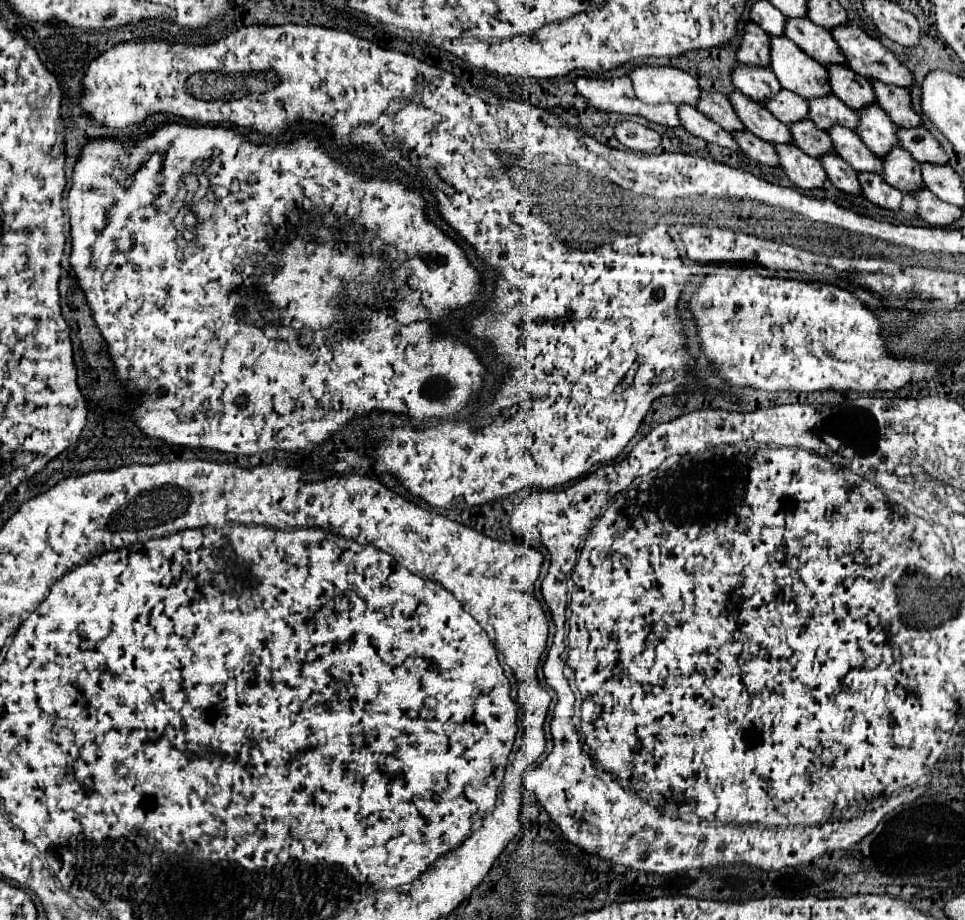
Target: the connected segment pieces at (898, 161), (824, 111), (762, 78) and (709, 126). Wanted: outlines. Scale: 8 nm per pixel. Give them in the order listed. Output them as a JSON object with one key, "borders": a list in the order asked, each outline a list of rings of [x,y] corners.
{"borders":[[[[893,146],[883,162],[883,180],[903,194],[909,194],[911,190],[919,190],[923,186],[921,172],[919,172],[919,162],[901,146]]],[[[825,94],[825,98],[811,98],[809,100],[809,118],[821,128],[827,130],[833,124],[847,126],[855,130],[859,118],[855,110],[849,110],[835,94]]],[[[737,64],[731,70],[731,80],[737,90],[741,90],[755,102],[763,102],[767,96],[773,96],[781,88],[777,76],[769,66]]],[[[679,106],[677,114],[679,114],[681,124],[685,126],[685,130],[691,132],[693,136],[699,136],[699,138],[703,138],[707,142],[719,144],[719,146],[729,148],[729,150],[737,150],[739,148],[735,144],[733,136],[727,130],[723,130],[719,124],[715,124],[713,120],[703,116],[699,110],[693,110],[693,106]]]]}

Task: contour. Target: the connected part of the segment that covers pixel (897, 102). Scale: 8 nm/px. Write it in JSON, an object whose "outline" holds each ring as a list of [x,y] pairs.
{"outline":[[[873,82],[873,90],[877,92],[877,104],[897,126],[921,126],[921,118],[911,108],[911,96],[907,88]]]}

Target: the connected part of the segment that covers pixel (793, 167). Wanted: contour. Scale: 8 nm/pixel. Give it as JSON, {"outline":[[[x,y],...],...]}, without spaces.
{"outline":[[[775,144],[779,164],[787,178],[803,190],[821,188],[827,174],[817,158],[809,158],[803,150],[797,150],[795,144]]]}

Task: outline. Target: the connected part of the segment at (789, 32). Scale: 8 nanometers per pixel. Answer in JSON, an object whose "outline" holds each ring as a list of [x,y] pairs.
{"outline":[[[787,18],[785,36],[823,66],[845,64],[845,56],[841,54],[837,42],[831,38],[831,32],[821,30],[821,26],[809,22],[809,18],[801,18],[801,20]]]}

